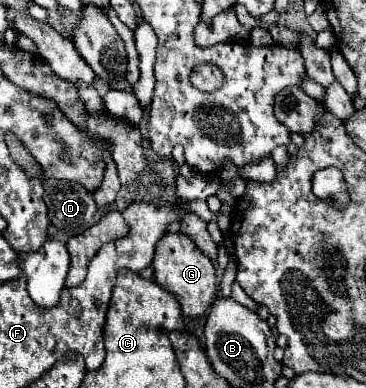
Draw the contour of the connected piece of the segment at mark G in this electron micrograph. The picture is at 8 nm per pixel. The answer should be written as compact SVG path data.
M165 233L159 243L155 245L155 259L153 259L153 269L155 275L153 279L163 285L165 289L173 291L181 303L181 311L185 317L201 317L215 301L219 285L217 285L217 271L213 261L203 255L203 251L199 251L195 247L195 243L191 243L191 239L183 233Z

